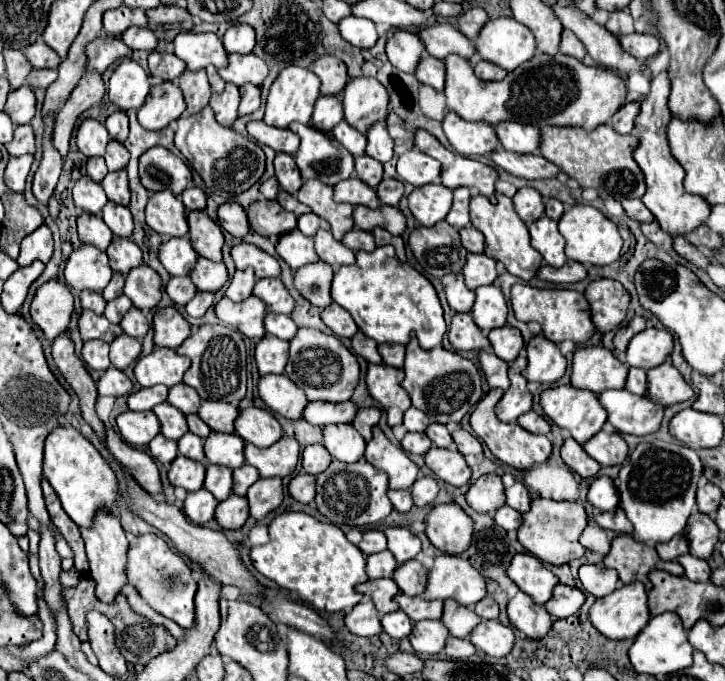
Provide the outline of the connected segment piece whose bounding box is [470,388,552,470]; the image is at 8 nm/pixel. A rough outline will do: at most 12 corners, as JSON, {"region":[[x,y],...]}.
{"region":[[494,388],[470,416],[474,434],[500,462],[528,470],[552,442],[496,418]]}

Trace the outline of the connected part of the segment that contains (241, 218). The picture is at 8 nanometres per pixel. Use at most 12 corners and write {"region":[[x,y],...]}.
{"region":[[238,202],[218,208],[218,224],[232,236],[244,238],[250,230]]}

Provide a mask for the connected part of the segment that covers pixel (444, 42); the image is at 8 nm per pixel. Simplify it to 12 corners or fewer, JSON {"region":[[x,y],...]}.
{"region":[[436,24],[418,32],[428,54],[472,58],[474,44],[454,26]]}

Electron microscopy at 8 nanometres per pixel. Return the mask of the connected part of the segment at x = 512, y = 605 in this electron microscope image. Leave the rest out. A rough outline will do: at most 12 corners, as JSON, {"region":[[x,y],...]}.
{"region":[[518,592],[508,618],[528,638],[544,638],[552,618],[544,606]]}

